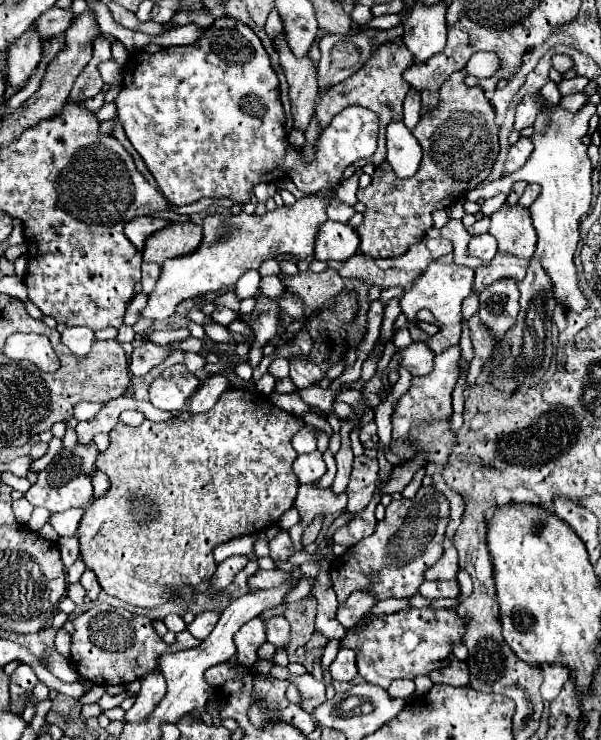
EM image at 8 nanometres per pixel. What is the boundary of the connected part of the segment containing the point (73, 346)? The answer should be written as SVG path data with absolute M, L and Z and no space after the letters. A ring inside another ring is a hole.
M68 327L64 333L62 333L62 343L72 351L76 353L78 357L86 357L92 349L92 343L94 343L94 333L86 327Z

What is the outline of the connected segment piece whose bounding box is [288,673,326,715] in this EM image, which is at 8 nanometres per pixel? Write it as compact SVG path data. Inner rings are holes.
M310 673L306 675L290 675L288 681L298 687L300 691L300 707L312 715L312 711L326 701L326 687L324 683L316 681Z

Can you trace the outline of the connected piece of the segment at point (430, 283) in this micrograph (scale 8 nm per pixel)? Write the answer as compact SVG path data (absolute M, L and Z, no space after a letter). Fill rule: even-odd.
M432 261L428 265L428 269L414 281L412 289L406 291L400 297L400 307L402 313L406 315L408 323L418 323L418 311L428 309L432 311L436 323L438 323L438 333L428 337L424 343L430 347L432 353L442 353L444 349L448 349L450 345L458 345L460 341L460 305L462 301L472 293L472 283L474 283L474 271L468 267L460 267L460 265L440 265L436 261Z

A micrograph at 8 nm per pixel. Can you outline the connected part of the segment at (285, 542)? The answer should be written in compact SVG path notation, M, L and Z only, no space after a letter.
M282 531L280 535L276 535L272 541L270 541L270 559L276 563L276 561L288 561L290 557L294 555L294 545L290 541L290 535L288 531Z

